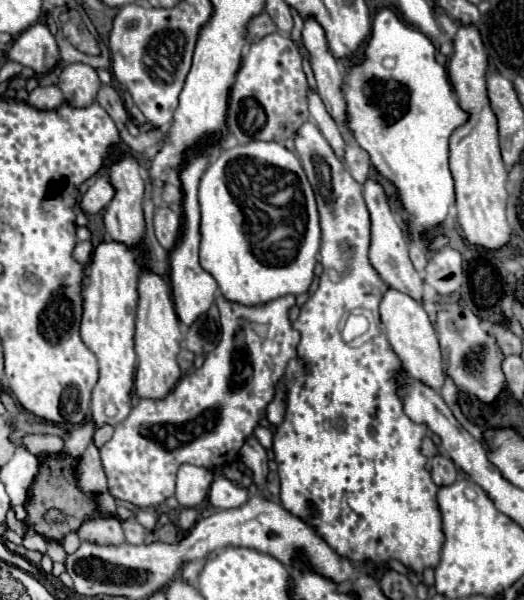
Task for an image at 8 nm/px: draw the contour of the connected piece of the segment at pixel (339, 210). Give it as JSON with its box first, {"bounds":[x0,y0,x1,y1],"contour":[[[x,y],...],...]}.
{"bounds":[273,122,443,576],"contour":[[[305,122],[297,136],[295,136],[295,148],[297,148],[297,156],[303,164],[303,170],[313,186],[313,192],[315,192],[315,198],[317,198],[317,208],[319,208],[319,222],[321,222],[321,264],[323,264],[323,274],[319,278],[319,288],[315,294],[311,294],[307,298],[307,302],[301,306],[301,312],[299,312],[299,318],[293,322],[293,328],[301,334],[301,340],[299,340],[299,346],[297,346],[297,358],[295,360],[289,360],[287,364],[287,370],[285,370],[285,386],[287,386],[287,412],[285,412],[285,420],[275,428],[275,434],[273,434],[273,454],[275,454],[275,462],[277,462],[277,472],[279,472],[279,478],[281,478],[281,504],[283,508],[301,518],[303,522],[307,522],[311,528],[315,528],[317,536],[321,536],[339,556],[343,558],[349,558],[351,562],[373,562],[373,564],[385,564],[387,560],[399,560],[403,562],[411,572],[415,572],[417,576],[423,574],[425,568],[435,568],[439,564],[439,552],[441,552],[441,546],[443,546],[443,520],[441,520],[441,510],[437,506],[437,486],[435,482],[431,480],[431,474],[427,472],[425,464],[427,464],[427,458],[421,454],[421,440],[427,432],[427,426],[425,424],[415,424],[409,416],[405,416],[403,412],[403,402],[397,394],[397,374],[403,374],[403,364],[399,360],[399,356],[393,352],[389,340],[385,338],[385,334],[379,334],[375,338],[371,338],[369,342],[361,344],[361,346],[349,346],[339,330],[339,322],[341,318],[351,312],[351,310],[357,310],[357,308],[367,308],[371,310],[375,316],[377,316],[377,310],[379,310],[379,302],[385,294],[385,290],[389,290],[389,286],[381,280],[381,276],[377,274],[377,270],[371,266],[369,262],[369,234],[371,234],[371,220],[369,220],[369,212],[367,212],[367,206],[365,206],[365,200],[363,200],[363,188],[359,182],[353,180],[353,176],[349,174],[349,170],[343,166],[343,162],[335,156],[333,148],[327,144],[325,136],[319,132],[319,128],[313,124],[313,122]]]}

